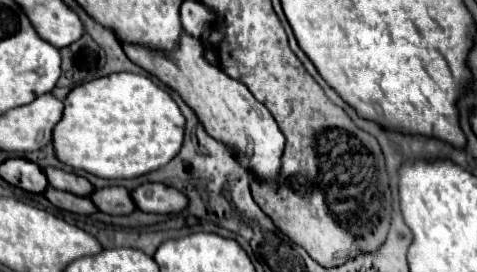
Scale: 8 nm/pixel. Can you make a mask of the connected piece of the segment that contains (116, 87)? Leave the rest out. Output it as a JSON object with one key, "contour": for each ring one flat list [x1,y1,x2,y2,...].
{"contour":[[117,72,91,82,85,82,65,98,63,118,53,130,55,154,61,162,75,170,85,170,99,178,137,178,169,164,181,150,185,138,185,118,175,100,157,86,149,76]]}

